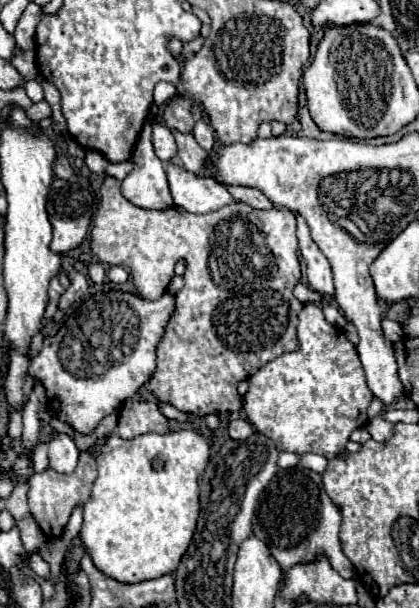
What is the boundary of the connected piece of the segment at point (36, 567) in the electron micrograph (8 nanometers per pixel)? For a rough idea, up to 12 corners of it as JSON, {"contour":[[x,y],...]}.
{"contour":[[38,555],[30,559],[30,569],[48,579],[50,569]]}

